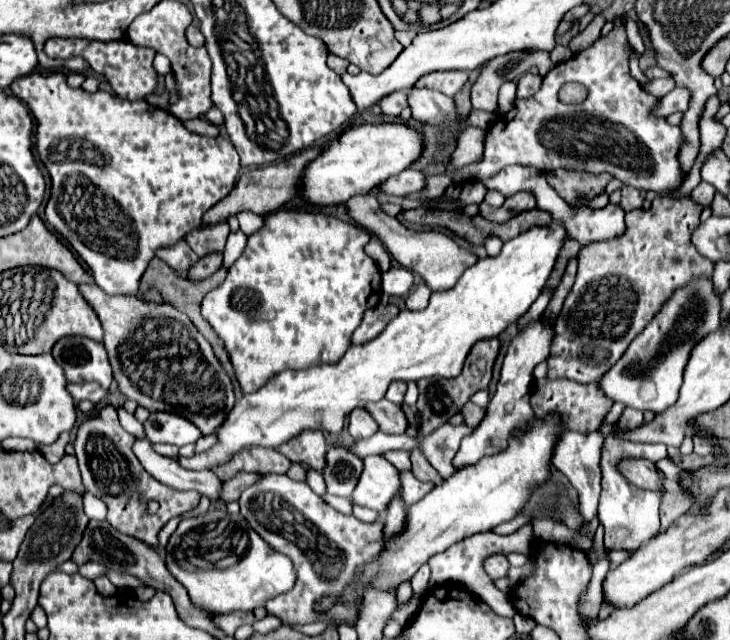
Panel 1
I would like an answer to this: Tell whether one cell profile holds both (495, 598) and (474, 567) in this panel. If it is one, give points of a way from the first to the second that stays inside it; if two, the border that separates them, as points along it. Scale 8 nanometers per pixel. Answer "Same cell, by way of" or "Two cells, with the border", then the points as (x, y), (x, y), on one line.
Same cell, by way of (477, 585)

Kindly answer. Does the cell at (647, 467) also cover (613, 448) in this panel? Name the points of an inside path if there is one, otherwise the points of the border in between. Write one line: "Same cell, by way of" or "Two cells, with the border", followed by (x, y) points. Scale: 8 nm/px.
Two cells, with the border (656, 464), (645, 458), (627, 457), (619, 461), (618, 469), (619, 473), (629, 483), (638, 488), (653, 491), (663, 488)

